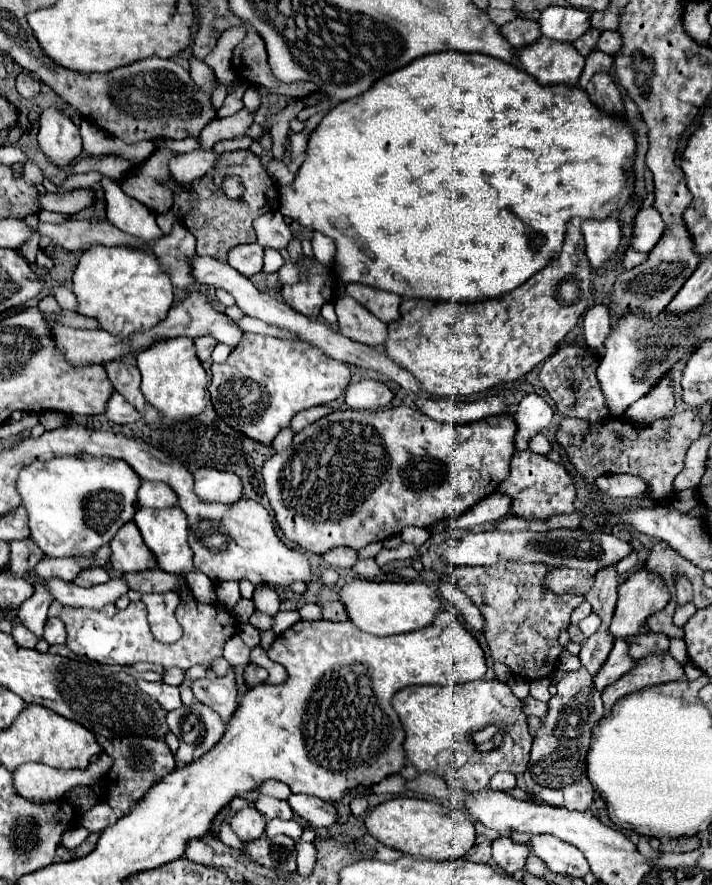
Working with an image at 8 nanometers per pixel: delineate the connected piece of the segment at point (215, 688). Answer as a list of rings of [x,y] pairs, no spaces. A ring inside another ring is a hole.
[[[233,667],[225,677],[215,677],[213,673],[209,673],[205,679],[191,681],[191,691],[197,701],[217,711],[223,721],[229,721],[233,711],[237,709],[237,689],[235,689]]]

